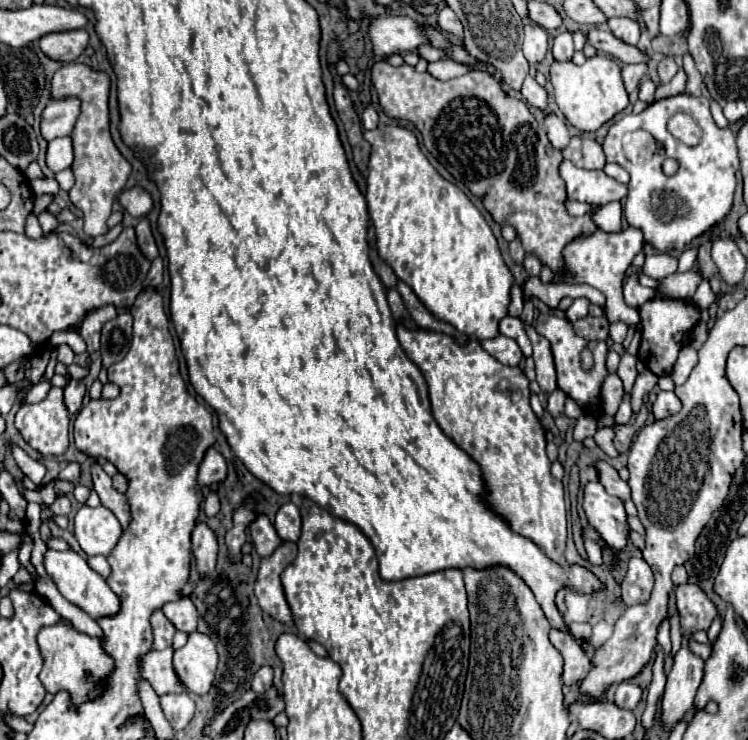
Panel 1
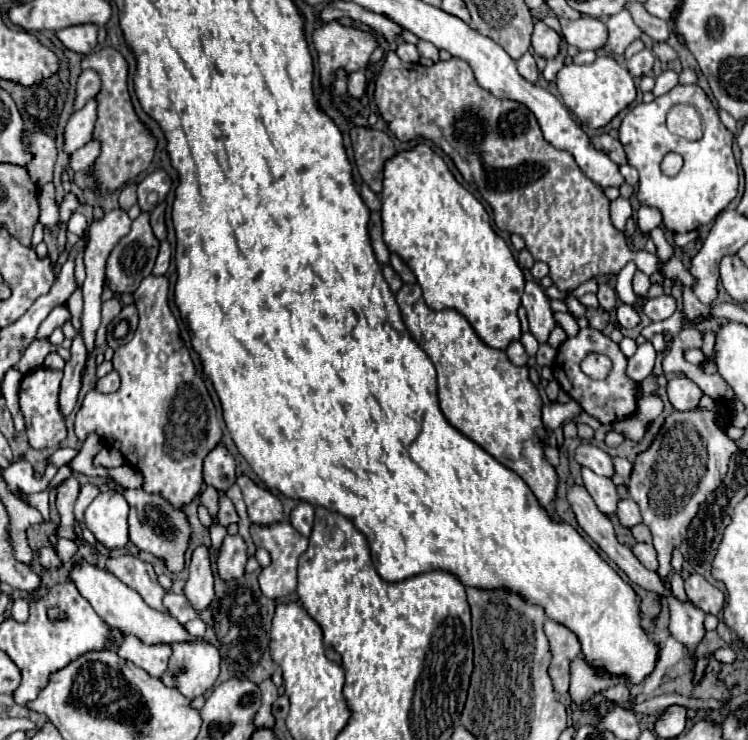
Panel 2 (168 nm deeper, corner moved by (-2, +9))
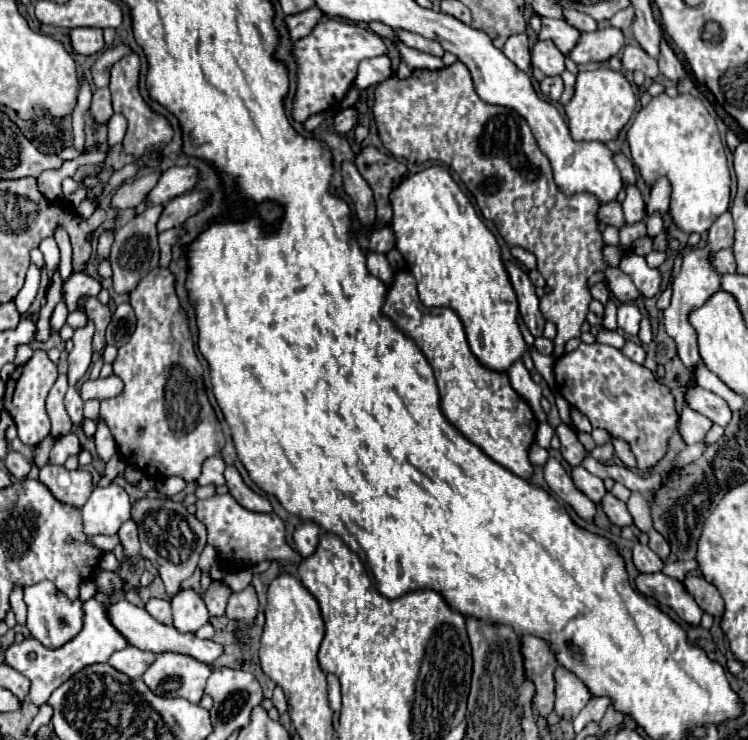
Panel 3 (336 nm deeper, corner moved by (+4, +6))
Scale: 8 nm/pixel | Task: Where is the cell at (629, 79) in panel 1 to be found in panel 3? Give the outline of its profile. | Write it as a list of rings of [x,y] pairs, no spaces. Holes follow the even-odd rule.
[[[626,45],[624,57],[622,57],[624,69],[628,71],[642,71],[648,79],[658,77],[658,61],[652,59],[640,45]]]

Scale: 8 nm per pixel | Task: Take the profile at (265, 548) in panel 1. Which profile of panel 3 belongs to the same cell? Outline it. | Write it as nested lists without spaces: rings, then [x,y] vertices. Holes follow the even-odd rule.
[[[228,465],[228,467],[226,467],[224,477],[226,477],[226,485],[228,485],[228,489],[230,489],[230,495],[232,495],[242,507],[246,507],[246,509],[250,509],[250,511],[256,511],[256,513],[272,513],[270,501],[268,501],[266,497],[254,493],[254,491],[242,481],[242,477],[240,477],[240,473],[238,473],[238,469],[236,469],[234,465]]]

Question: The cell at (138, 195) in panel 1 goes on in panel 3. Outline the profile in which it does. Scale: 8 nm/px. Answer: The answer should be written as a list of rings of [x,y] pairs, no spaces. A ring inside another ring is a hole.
[[[186,165],[186,167],[172,167],[164,171],[160,177],[158,185],[150,191],[148,203],[150,205],[164,205],[166,201],[192,191],[200,181],[200,173],[196,167]]]

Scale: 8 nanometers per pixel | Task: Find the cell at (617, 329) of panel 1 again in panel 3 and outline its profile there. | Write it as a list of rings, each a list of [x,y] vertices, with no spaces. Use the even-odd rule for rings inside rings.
[[[620,303],[618,305],[618,327],[624,329],[630,335],[638,333],[638,323],[642,319],[642,313],[638,305],[634,303]]]

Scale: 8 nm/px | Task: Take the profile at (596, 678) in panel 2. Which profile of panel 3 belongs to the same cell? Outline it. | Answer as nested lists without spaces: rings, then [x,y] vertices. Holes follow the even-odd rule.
[[[556,667],[554,671],[554,681],[556,681],[556,701],[554,701],[554,713],[562,721],[572,721],[580,709],[590,701],[590,691],[578,677],[574,677],[570,671],[564,667]]]

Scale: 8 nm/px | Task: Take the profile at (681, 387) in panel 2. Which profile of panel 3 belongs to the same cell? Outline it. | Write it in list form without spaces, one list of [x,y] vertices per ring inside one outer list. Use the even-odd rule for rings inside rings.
[[[686,387],[686,399],[694,411],[706,415],[712,423],[720,427],[726,427],[730,423],[732,411],[728,403],[722,397],[714,395],[712,391],[706,391],[702,387]]]

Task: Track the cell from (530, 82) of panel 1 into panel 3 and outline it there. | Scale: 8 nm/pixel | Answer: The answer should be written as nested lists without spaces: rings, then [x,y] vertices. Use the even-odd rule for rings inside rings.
[[[514,33],[508,37],[508,41],[502,47],[504,55],[514,61],[522,71],[528,71],[530,67],[530,47],[526,33]]]

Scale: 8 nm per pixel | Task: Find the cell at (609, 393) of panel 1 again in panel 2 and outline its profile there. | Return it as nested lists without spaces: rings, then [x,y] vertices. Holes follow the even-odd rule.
[[[650,342],[638,346],[636,354],[628,360],[628,368],[626,368],[628,378],[632,378],[634,382],[642,382],[652,372],[654,360],[656,360],[656,350]]]

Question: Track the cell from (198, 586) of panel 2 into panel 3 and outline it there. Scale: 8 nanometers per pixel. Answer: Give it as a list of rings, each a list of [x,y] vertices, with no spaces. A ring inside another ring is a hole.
[[[182,589],[176,597],[172,597],[172,611],[174,627],[180,633],[196,633],[210,619],[202,597],[192,589]]]

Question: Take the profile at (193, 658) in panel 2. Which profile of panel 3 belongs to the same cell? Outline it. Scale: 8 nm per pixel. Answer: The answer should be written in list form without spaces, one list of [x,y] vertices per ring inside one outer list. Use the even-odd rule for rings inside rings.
[[[160,653],[142,675],[142,681],[160,697],[182,697],[190,703],[200,703],[206,679],[212,669],[188,655]]]

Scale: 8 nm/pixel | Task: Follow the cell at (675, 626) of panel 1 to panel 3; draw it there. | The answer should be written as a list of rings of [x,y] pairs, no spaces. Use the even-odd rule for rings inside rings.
[[[672,561],[672,563],[664,565],[662,573],[666,573],[666,575],[682,581],[686,577],[686,573],[690,573],[690,569],[696,569],[696,567],[698,567],[696,561]]]

